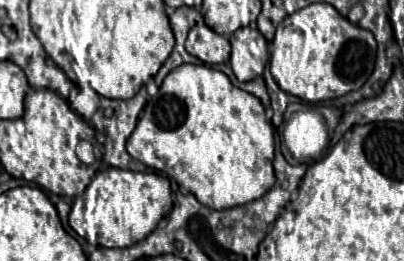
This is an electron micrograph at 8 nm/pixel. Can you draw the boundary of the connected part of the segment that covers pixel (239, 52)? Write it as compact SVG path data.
M239 28L231 34L231 58L229 64L239 82L249 82L263 74L269 62L267 40L257 28Z

